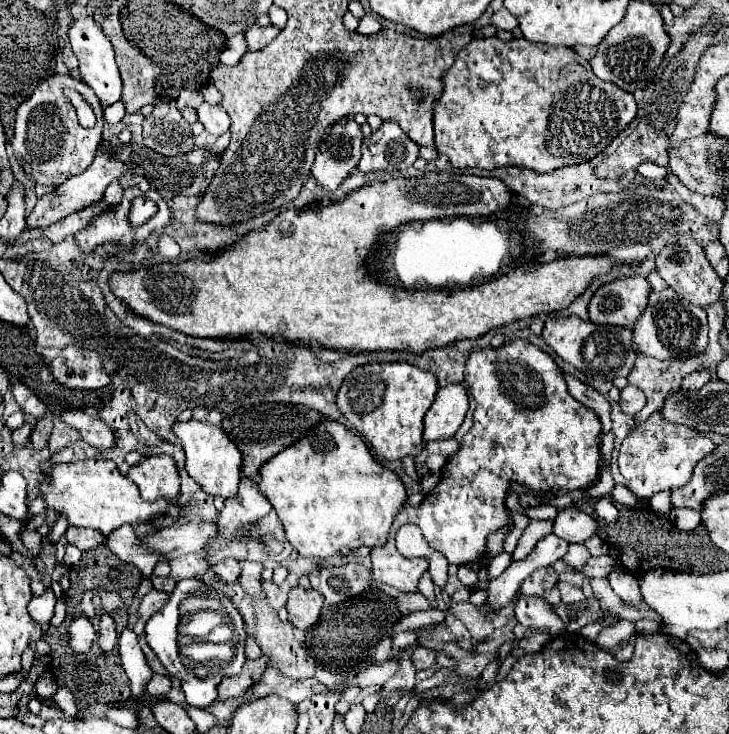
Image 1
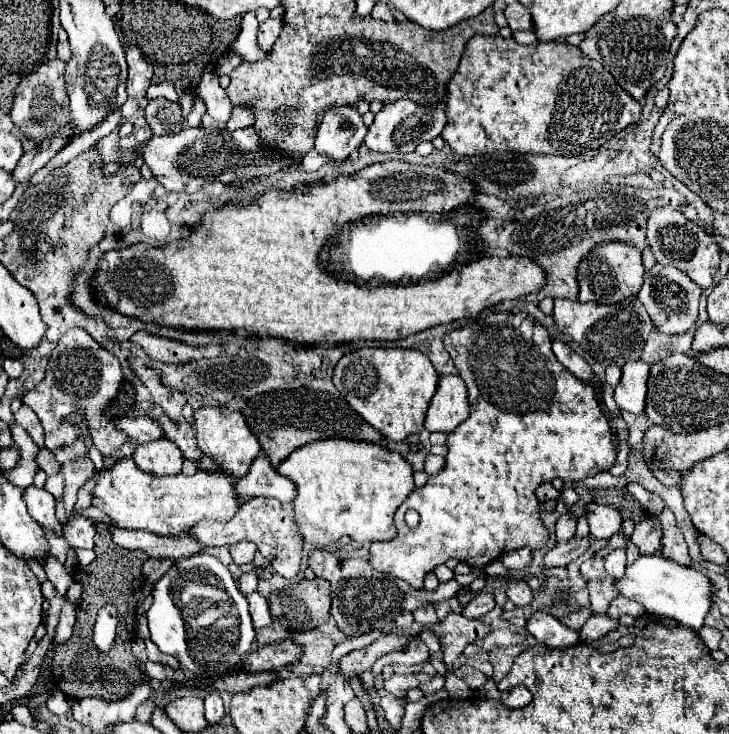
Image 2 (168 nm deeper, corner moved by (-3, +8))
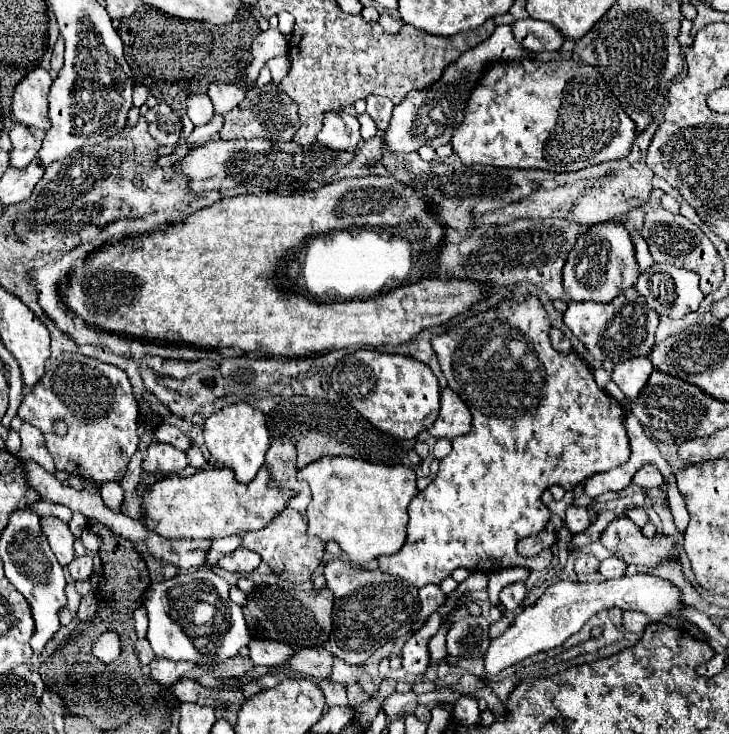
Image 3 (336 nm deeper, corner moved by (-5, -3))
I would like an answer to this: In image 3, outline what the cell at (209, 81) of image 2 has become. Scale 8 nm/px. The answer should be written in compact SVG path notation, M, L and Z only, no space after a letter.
M211 83L209 85L209 99L213 101L213 107L215 107L215 113L219 115L227 115L235 105L239 105L243 101L247 93L247 87L239 89L235 85L227 85L227 83Z

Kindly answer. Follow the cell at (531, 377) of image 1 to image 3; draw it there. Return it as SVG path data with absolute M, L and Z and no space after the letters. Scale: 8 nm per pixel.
M527 297L523 303L501 303L497 309L489 309L485 313L477 313L475 317L469 317L467 321L459 323L457 327L445 331L443 335L437 335L433 339L433 349L439 357L443 375L449 383L449 387L467 403L467 407L471 409L473 415L473 427L467 435L453 439L453 449L451 453L441 459L439 465L439 475L433 483L427 485L427 489L423 489L411 503L409 503L409 523L407 523L407 539L405 545L401 547L401 551L397 551L395 555L381 555L379 561L379 569L395 575L395 577L405 577L413 587L425 587L427 583L439 583L441 579L449 577L453 569L457 567L465 567L471 571L481 571L481 573L497 573L501 569L495 567L527 567L533 571L543 571L549 567L553 553L541 553L539 557L531 557L531 559L523 559L521 555L515 553L515 545L519 543L519 539L523 537L535 537L547 525L550 519L550 512L541 500L541 493L545 489L549 489L551 485L559 485L565 491L571 491L579 481L587 479L593 473L603 473L603 471L611 471L619 465L623 465L629 459L629 439L627 439L627 431L625 431L625 415L623 411L619 411L619 403L615 399L611 399L605 391L601 391L593 379L593 373L589 371L589 367L575 355L559 355L551 343L549 343L549 331L551 331L551 321L545 313L545 309L541 307L537 297Z

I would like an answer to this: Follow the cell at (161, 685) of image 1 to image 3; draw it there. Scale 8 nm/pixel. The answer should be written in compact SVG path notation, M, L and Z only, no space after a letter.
M155 657L151 663L151 681L159 683L161 687L171 687L175 681L179 681L187 671L193 669L193 663L175 663L169 659Z

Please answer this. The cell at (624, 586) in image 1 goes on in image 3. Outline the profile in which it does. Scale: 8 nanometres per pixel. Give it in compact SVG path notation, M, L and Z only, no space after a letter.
M609 557L601 563L599 567L599 573L605 577L605 579L617 579L617 577L623 577L625 575L625 569L627 569L627 563L623 563L621 559L617 557Z

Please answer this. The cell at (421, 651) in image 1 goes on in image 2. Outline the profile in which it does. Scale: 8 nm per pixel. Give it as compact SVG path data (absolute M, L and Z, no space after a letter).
M413 638L405 648L385 654L381 656L375 664L373 664L373 672L379 674L383 670L383 666L387 664L423 664L427 662L427 646L423 644L421 638Z

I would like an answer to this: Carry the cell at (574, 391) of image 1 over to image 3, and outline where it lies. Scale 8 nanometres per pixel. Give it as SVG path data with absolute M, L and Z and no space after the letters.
M551 329L551 345L553 345L553 349L555 351L559 351L559 353L565 353L565 355L569 355L573 349L571 349L571 343L569 343L569 339L559 331L559 329Z

